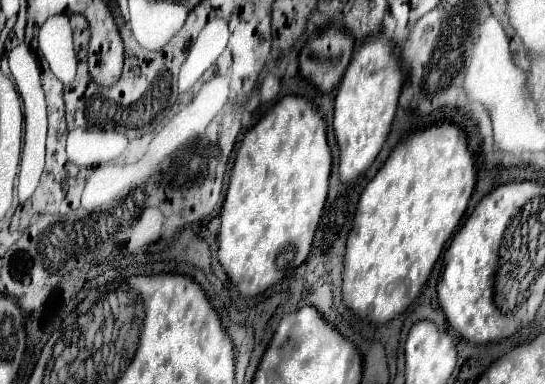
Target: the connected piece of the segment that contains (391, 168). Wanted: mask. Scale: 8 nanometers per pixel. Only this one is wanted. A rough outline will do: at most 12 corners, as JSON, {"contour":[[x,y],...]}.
{"contour":[[456,125],[400,141],[360,195],[344,305],[384,325],[466,213]]}

